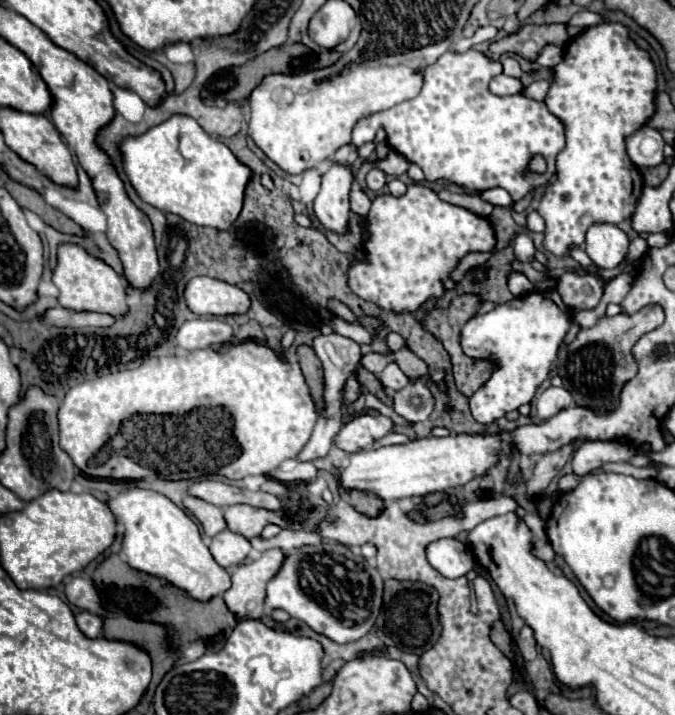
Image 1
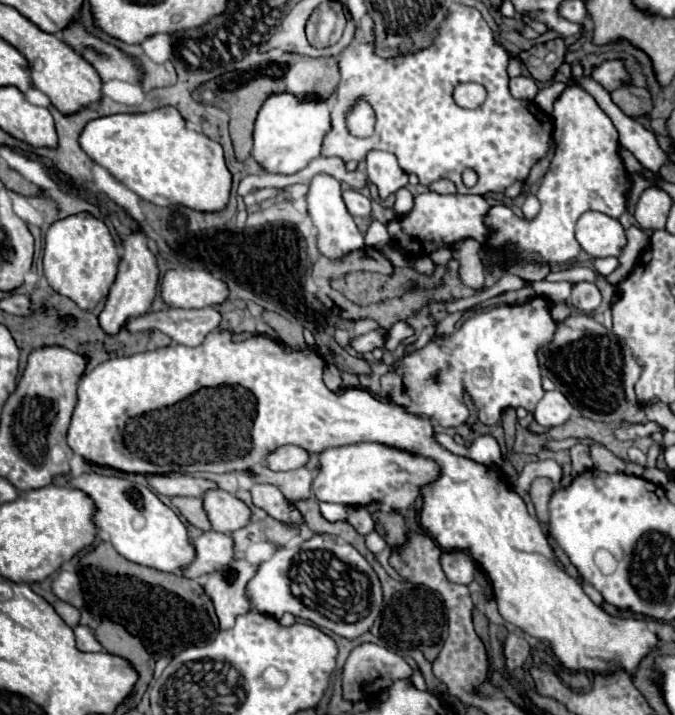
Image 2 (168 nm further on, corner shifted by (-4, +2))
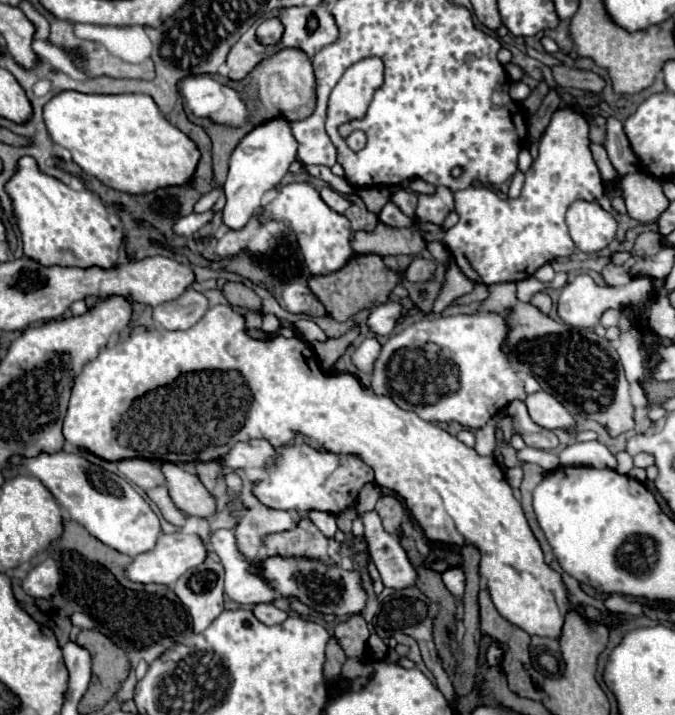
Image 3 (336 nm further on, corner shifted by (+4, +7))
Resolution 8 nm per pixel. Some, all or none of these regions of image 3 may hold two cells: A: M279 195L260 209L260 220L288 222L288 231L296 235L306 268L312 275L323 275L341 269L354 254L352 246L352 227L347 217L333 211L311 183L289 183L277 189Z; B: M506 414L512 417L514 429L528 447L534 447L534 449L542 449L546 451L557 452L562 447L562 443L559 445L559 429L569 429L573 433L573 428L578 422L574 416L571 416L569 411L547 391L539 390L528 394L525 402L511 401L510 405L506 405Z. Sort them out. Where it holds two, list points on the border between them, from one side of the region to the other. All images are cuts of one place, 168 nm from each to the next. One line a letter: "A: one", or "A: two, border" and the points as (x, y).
A: one
B: two, border (525, 402), (528, 414), (535, 423), (544, 428), (557, 431)

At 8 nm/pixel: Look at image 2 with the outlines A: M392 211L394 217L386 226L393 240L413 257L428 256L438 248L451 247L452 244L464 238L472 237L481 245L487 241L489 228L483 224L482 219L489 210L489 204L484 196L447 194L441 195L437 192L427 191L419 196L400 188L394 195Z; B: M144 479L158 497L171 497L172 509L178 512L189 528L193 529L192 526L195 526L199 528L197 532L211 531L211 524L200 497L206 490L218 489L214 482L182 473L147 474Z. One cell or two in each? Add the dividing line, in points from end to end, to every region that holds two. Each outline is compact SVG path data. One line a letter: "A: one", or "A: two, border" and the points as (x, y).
A: two, border (414, 197), (412, 207), (407, 213), (402, 217), (394, 216)
B: two, border (171, 497), (173, 495), (199, 497)

